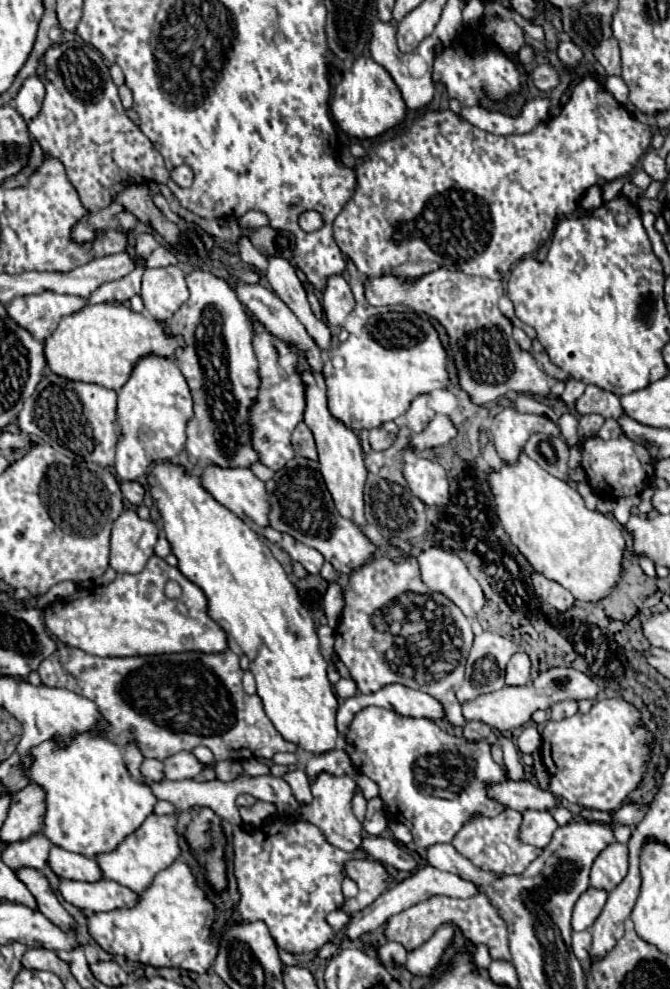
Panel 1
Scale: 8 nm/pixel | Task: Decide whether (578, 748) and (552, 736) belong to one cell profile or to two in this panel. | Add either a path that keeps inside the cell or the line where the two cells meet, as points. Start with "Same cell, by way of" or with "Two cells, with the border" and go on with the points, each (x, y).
Same cell, by way of (569, 735)

